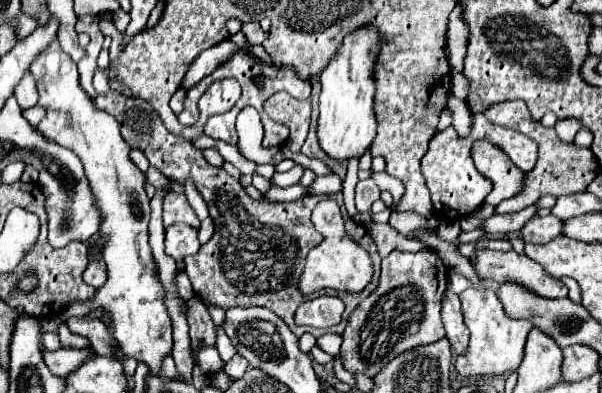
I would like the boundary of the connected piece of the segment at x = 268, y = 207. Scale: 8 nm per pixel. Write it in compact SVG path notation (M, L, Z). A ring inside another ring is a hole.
M109 90L109 92L97 96L95 106L99 110L105 110L107 114L111 114L119 122L119 126L121 126L119 130L121 130L123 140L131 148L145 152L151 166L161 170L171 182L185 182L187 178L191 178L195 182L197 190L201 192L201 196L205 198L205 202L209 204L211 218L215 222L215 234L207 244L203 244L199 248L197 254L185 258L187 276L193 284L193 292L199 298L209 300L213 304L219 304L221 308L231 308L231 306L271 308L281 320L285 320L285 324L289 326L289 330L295 336L301 336L303 332L309 332L315 338L319 338L325 332L333 332L333 334L339 332L339 336L341 336L345 322L347 322L347 316L355 310L355 306L361 300L365 300L369 296L369 292L373 292L377 288L381 258L377 254L373 254L375 276L373 276L373 282L369 284L369 288L365 288L365 292L359 292L359 294L335 292L345 302L345 314L337 326L327 328L327 330L319 330L319 328L305 328L305 326L293 324L293 312L301 304L303 294L297 288L291 288L289 284L293 284L291 280L297 280L301 276L301 268L303 268L307 252L321 242L321 236L317 236L309 216L311 216L311 210L315 208L315 204L325 200L325 196L305 196L295 202L267 202L263 198L253 200L245 194L243 186L235 178L231 178L223 168L211 166L203 158L203 150L195 148L189 140L173 136L165 126L161 126L159 116L143 100L127 98L115 90ZM275 226L283 226L283 230L273 234ZM255 238L257 238L257 242L261 240L261 256L257 256L257 260L261 260L261 262L257 262L257 264L265 272L255 272ZM267 274L269 274L269 280L277 282L277 284L267 286Z

